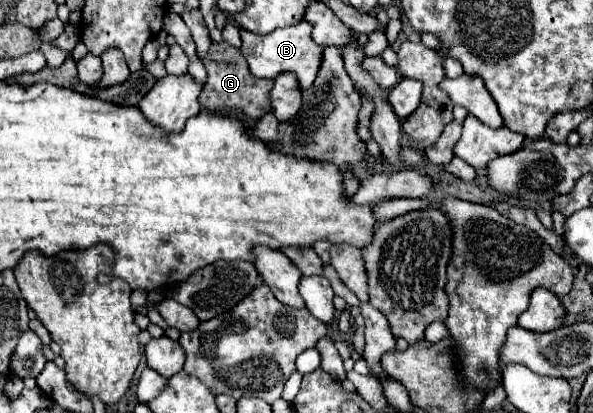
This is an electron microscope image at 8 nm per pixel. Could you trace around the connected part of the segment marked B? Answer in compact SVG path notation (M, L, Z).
M300 21L300 23L290 25L290 27L274 29L268 35L256 35L256 33L250 33L250 31L242 29L240 31L240 37L242 37L240 51L250 65L250 73L254 77L260 77L260 79L274 79L276 75L280 75L284 71L290 71L290 73L296 75L300 89L308 89L312 85L316 73L318 73L320 57L322 57L322 47L314 45L314 41L310 37L310 31L312 29L310 29L308 21Z

